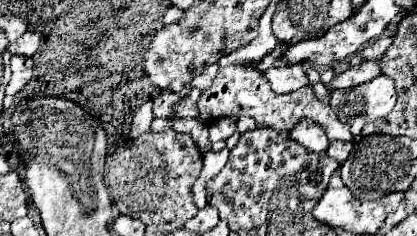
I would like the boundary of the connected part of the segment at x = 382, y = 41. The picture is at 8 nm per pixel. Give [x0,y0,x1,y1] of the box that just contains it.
[361,38,391,60]

